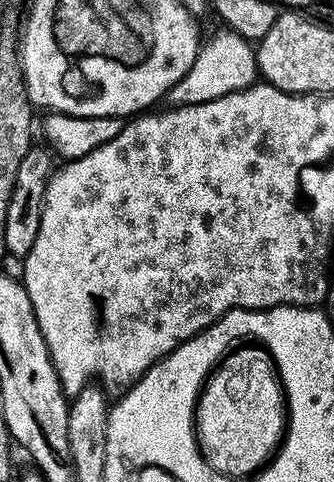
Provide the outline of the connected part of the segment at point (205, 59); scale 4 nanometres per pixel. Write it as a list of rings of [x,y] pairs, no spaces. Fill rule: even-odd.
[[[220,29],[201,46],[194,65],[190,65],[188,75],[169,89],[166,103],[169,108],[185,107],[191,103],[214,101],[223,95],[240,91],[243,87],[253,86],[258,79],[256,53],[253,44],[241,35],[227,29]]]

